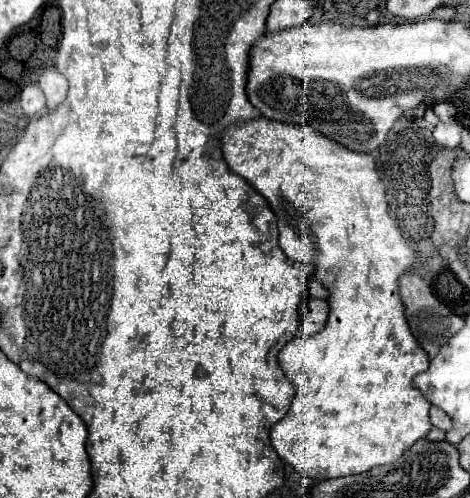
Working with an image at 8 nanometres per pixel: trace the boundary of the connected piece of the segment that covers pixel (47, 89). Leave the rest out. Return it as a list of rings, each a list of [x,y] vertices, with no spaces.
[[[48,68],[42,72],[42,76],[38,78],[38,86],[46,94],[48,110],[52,110],[56,104],[60,104],[68,92],[68,80],[64,80],[64,76],[60,72],[56,72],[54,68]]]

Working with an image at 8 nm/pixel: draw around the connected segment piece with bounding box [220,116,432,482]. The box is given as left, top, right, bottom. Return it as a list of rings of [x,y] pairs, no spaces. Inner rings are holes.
[[[258,116],[256,120],[246,120],[246,122],[238,122],[238,124],[230,124],[228,128],[224,128],[224,132],[220,134],[220,148],[224,152],[224,158],[230,166],[232,172],[240,174],[256,192],[260,192],[270,208],[274,210],[276,218],[278,218],[278,230],[280,230],[280,248],[284,250],[284,254],[288,258],[300,260],[300,262],[308,262],[316,266],[316,278],[330,290],[330,316],[328,316],[328,324],[310,338],[296,338],[292,342],[288,342],[282,352],[280,352],[280,362],[284,368],[284,374],[288,376],[288,380],[294,384],[294,400],[292,406],[288,410],[288,414],[276,422],[270,428],[270,442],[272,448],[276,450],[276,454],[290,466],[294,466],[298,472],[302,472],[306,478],[310,480],[328,480],[328,478],[340,478],[340,476],[350,476],[350,474],[362,474],[374,466],[382,466],[382,464],[390,464],[396,458],[400,458],[416,440],[424,438],[432,424],[428,418],[428,410],[430,404],[428,400],[424,400],[424,396],[412,388],[412,380],[416,374],[424,372],[430,364],[428,354],[418,346],[416,338],[412,336],[406,316],[404,316],[404,306],[402,300],[398,296],[398,278],[400,274],[404,274],[406,270],[410,270],[412,262],[414,262],[414,250],[406,244],[406,240],[402,238],[398,226],[394,224],[394,220],[388,214],[388,202],[386,202],[386,192],[384,192],[384,184],[378,178],[376,166],[374,166],[374,158],[372,154],[358,154],[352,152],[344,146],[340,146],[338,142],[322,136],[320,132],[316,132],[310,126],[304,124],[284,124],[284,122],[276,122],[276,120],[268,120],[264,116]]]

